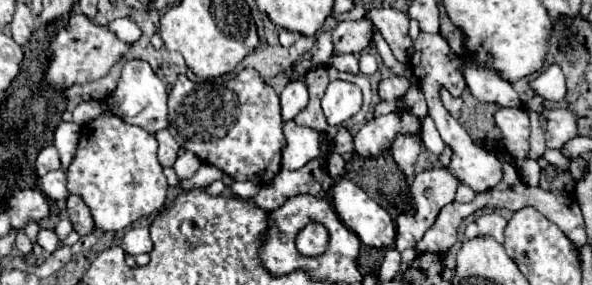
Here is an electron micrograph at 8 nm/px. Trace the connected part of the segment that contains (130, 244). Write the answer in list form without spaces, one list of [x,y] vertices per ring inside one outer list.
[[[133,226],[125,232],[123,240],[121,240],[121,248],[125,254],[137,256],[137,254],[145,254],[153,250],[153,242],[149,236],[149,228],[147,226]]]

